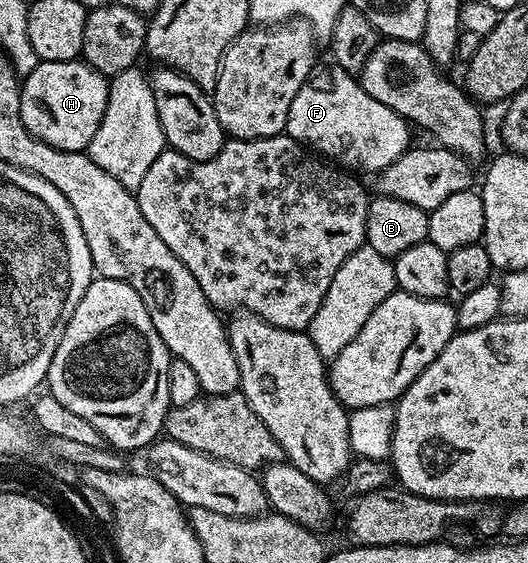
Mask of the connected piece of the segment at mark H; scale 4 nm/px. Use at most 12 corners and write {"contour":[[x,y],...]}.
{"contour":[[81,60],[39,61],[18,118],[57,149],[89,150],[109,90]]}

